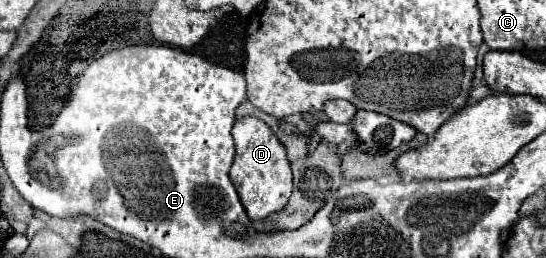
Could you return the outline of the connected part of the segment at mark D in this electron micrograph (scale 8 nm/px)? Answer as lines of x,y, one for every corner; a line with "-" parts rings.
240,118
232,128
236,142
236,156
230,168
230,180
244,204
250,220
262,220
272,212
286,206
292,194
292,170
286,158
284,144
274,136
274,132
258,118

